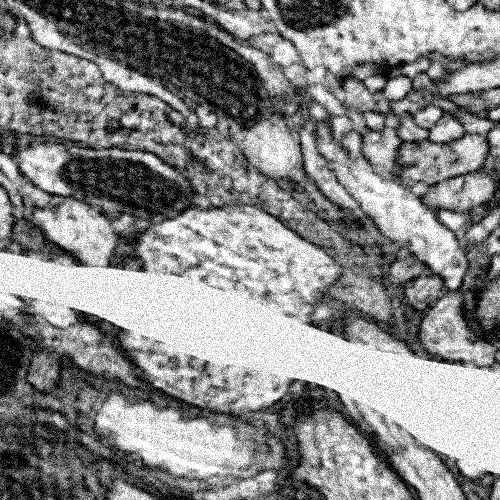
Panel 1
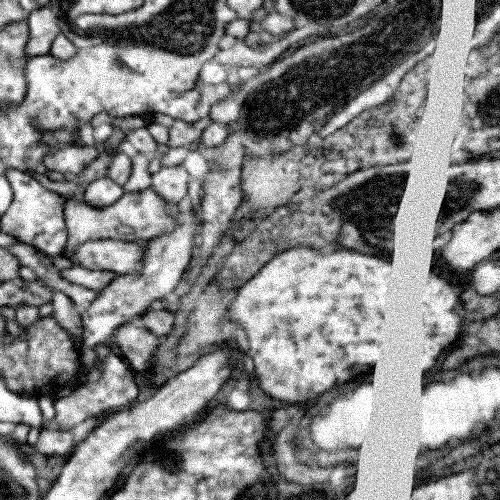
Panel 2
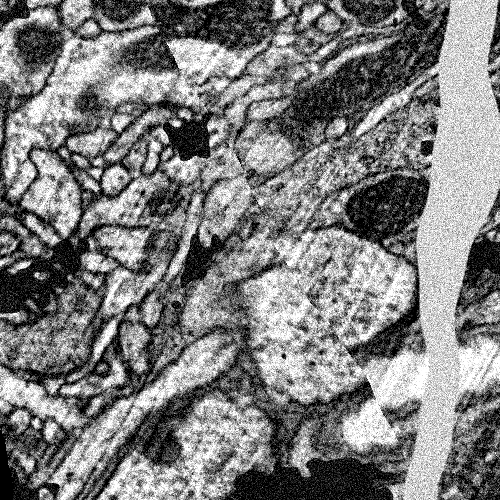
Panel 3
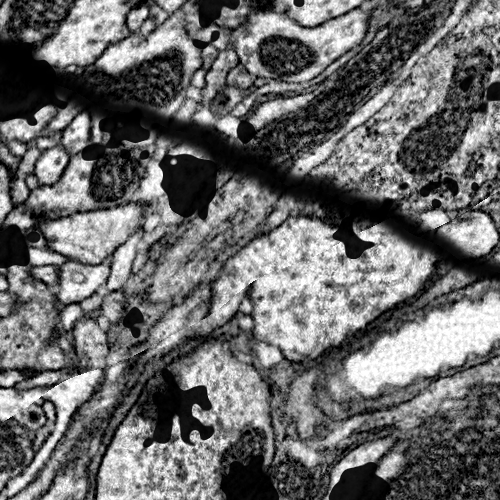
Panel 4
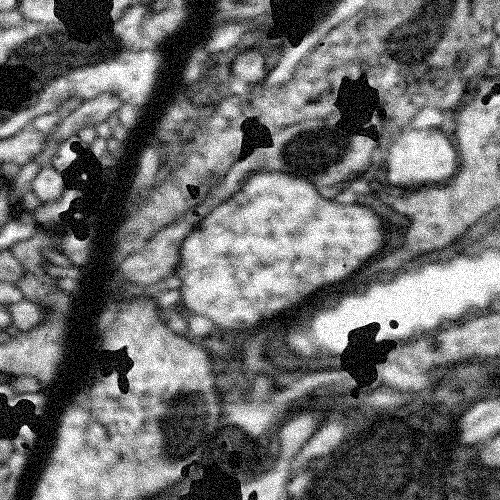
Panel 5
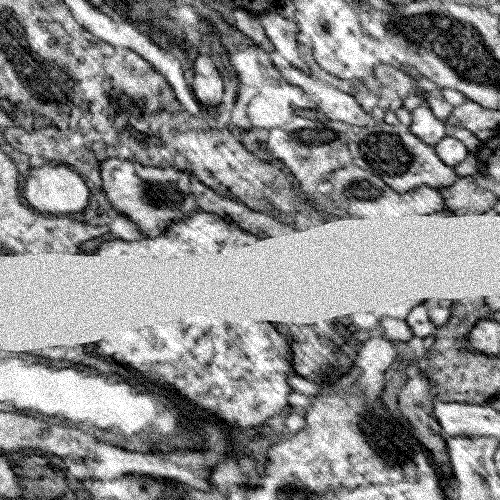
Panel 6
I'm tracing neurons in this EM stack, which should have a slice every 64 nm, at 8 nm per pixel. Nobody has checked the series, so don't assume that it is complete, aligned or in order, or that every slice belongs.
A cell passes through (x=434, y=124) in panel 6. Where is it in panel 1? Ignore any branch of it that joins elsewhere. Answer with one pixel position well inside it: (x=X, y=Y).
(x=428, y=117)

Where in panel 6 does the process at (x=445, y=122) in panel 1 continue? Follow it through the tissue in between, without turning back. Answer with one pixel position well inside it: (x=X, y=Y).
(x=451, y=151)

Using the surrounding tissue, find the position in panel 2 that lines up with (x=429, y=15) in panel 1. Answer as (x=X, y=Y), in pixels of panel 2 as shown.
(x=98, y=65)

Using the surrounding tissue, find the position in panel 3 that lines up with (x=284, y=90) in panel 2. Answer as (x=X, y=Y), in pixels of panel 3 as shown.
(x=327, y=88)

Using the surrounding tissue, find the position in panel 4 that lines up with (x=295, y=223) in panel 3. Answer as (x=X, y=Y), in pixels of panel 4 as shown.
(x=263, y=219)

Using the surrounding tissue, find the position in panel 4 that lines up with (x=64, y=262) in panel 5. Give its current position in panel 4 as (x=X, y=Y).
(x=53, y=250)

